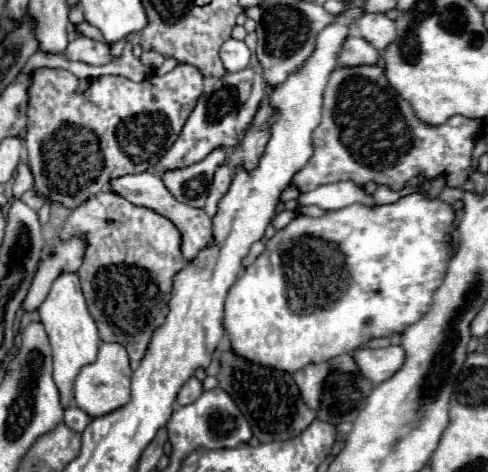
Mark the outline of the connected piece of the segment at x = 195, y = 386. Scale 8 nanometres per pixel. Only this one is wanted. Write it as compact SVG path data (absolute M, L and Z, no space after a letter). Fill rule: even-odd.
M191 377L191 379L181 387L181 391L179 391L179 395L177 395L177 403L179 403L179 405L189 405L189 401L195 401L201 393L203 393L201 381L199 381L197 377Z

